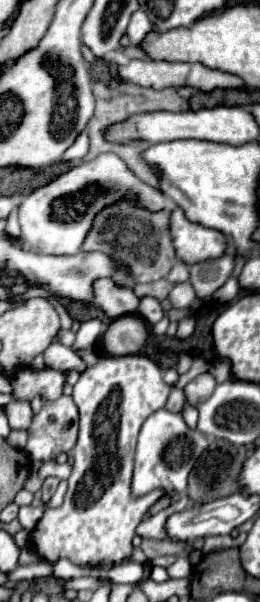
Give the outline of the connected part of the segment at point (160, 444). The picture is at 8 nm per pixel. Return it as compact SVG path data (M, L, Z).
M165 408L153 412L141 426L137 452L135 452L135 472L133 472L133 496L143 496L155 488L163 488L167 494L171 492L185 492L187 476L207 448L207 438L197 432L189 430L183 416L169 412Z

